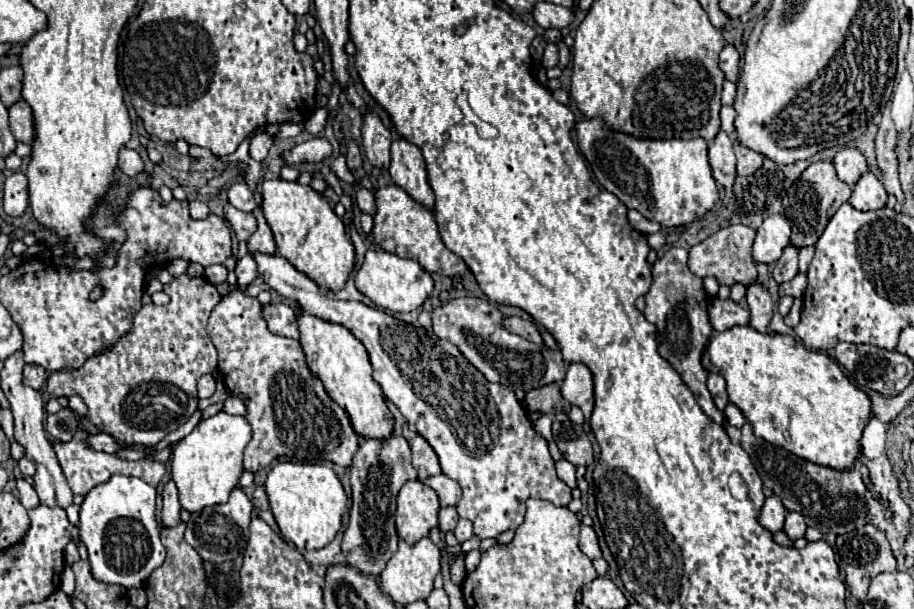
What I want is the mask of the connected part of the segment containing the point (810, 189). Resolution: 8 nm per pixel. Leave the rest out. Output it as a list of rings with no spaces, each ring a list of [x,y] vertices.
[[[829,161],[811,163],[801,173],[801,177],[791,185],[787,195],[783,197],[783,211],[791,225],[791,243],[799,249],[805,245],[817,243],[817,239],[821,237],[829,219],[849,199],[849,195],[851,195],[851,187],[845,185],[843,181],[839,181],[833,163],[829,163]]]

